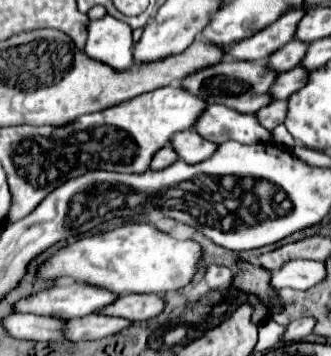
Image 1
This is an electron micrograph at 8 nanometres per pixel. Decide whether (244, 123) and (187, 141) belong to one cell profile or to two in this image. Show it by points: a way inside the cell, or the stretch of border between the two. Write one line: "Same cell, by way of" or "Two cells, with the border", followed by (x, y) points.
Two cells, with the border (194, 129), (194, 131), (197, 131), (201, 136), (203, 136), (203, 138), (206, 138), (211, 142), (217, 143), (218, 145)

